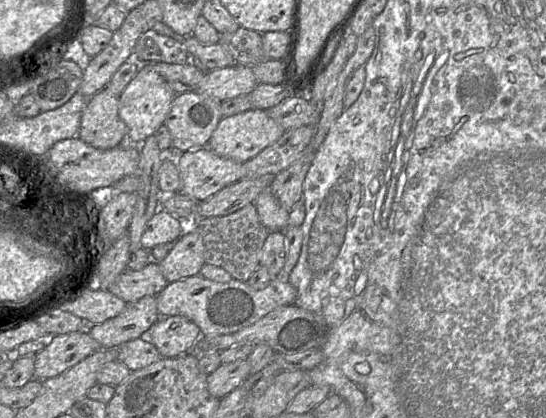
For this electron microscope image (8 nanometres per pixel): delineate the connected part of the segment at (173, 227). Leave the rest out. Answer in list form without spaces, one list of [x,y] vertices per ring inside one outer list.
[[[159,209],[147,222],[141,237],[142,247],[151,250],[157,245],[176,242],[186,230],[186,225],[164,209]]]

